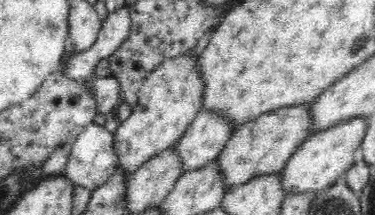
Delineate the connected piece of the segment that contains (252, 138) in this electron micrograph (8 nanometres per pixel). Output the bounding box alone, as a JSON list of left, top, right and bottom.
[218,104,314,191]

